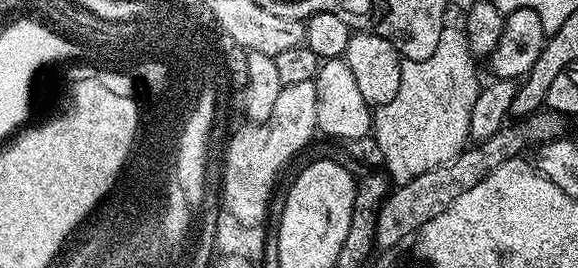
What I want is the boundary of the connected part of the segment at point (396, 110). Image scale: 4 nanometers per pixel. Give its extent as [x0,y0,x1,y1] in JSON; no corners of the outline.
[372,26,518,183]

